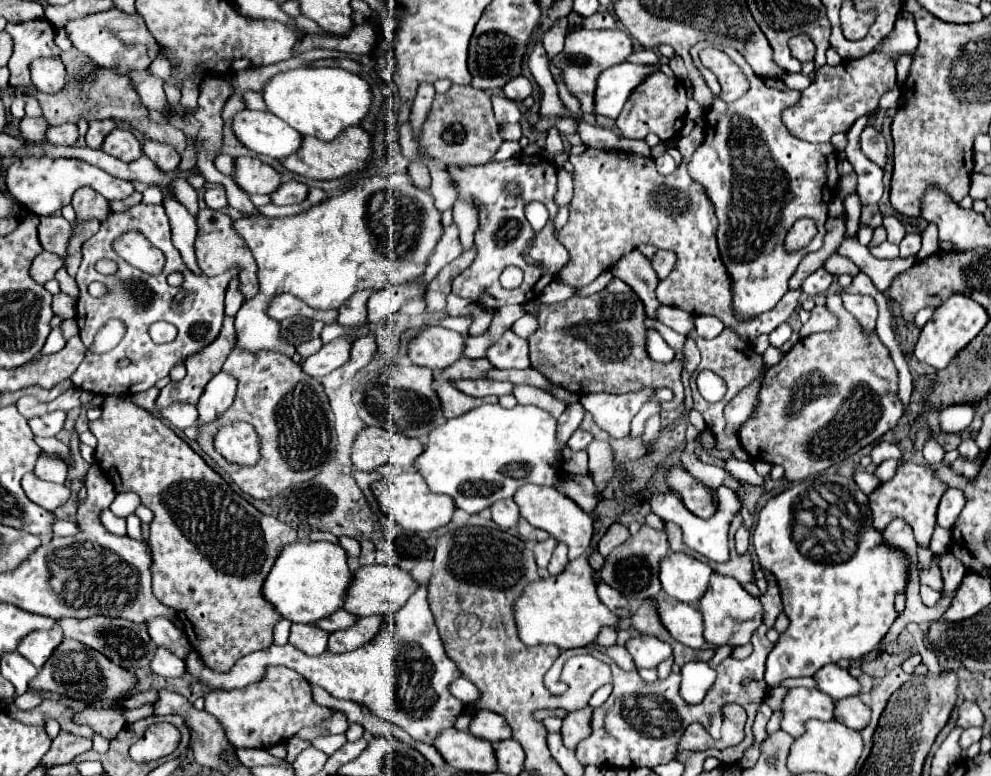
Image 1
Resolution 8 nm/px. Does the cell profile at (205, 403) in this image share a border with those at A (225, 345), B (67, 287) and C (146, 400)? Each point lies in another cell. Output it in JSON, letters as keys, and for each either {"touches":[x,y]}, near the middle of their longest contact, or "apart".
{"A":{"touches":[205,386]},"B":"apart","C":"apart"}

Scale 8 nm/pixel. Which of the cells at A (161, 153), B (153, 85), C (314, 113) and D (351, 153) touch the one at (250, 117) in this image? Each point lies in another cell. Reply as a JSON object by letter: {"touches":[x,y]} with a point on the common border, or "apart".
{"A":"apart","B":"apart","C":{"touches":[285,121]},"D":{"touches":[296,151]}}

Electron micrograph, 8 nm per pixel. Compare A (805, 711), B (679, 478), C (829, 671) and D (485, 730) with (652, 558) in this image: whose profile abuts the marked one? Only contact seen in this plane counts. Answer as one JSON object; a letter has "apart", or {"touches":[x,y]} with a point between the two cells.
{"A":"apart","B":"apart","C":"apart","D":"apart"}

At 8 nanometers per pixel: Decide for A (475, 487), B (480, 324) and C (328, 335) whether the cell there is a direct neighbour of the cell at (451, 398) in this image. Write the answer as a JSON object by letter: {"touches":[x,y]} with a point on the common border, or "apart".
{"A":{"touches":[472,409]},"B":"apart","C":"apart"}

